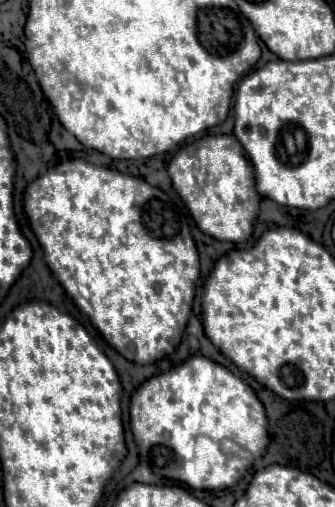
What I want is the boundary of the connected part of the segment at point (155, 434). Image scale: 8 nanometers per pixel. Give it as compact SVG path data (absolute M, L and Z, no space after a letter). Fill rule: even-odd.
M191 356L181 366L145 380L137 388L137 394L131 396L129 412L131 430L141 458L149 460L149 466L157 476L187 484L193 490L223 490L235 486L249 470L253 460L265 452L269 442L267 416L251 386L227 368L203 356ZM223 440L233 440L241 448L241 456L225 454L221 448Z

